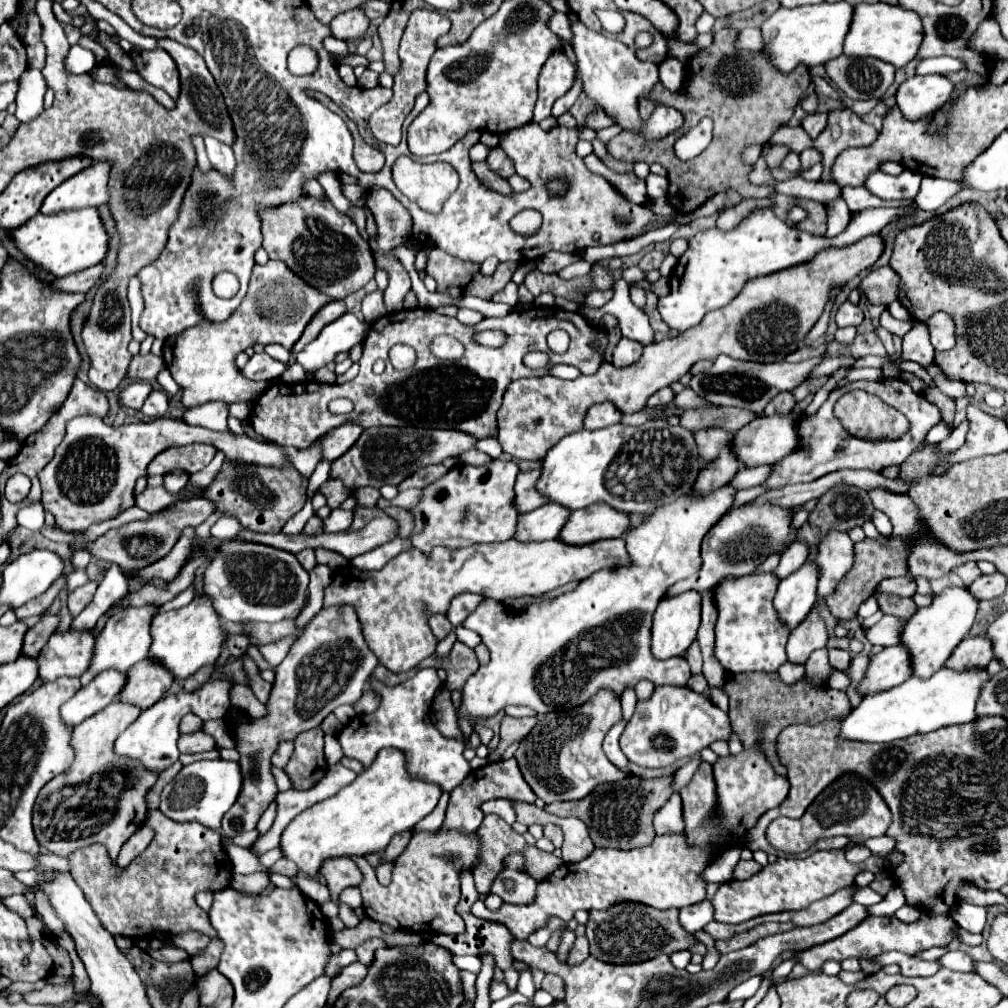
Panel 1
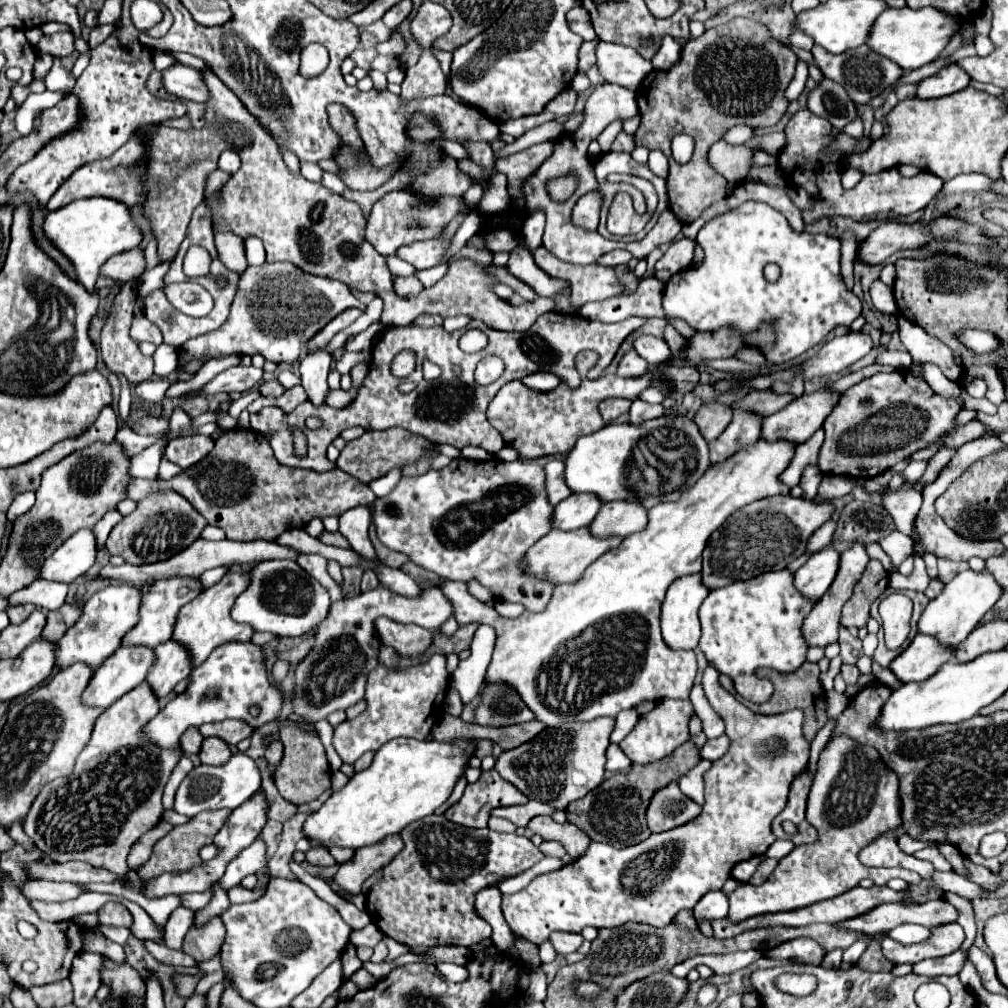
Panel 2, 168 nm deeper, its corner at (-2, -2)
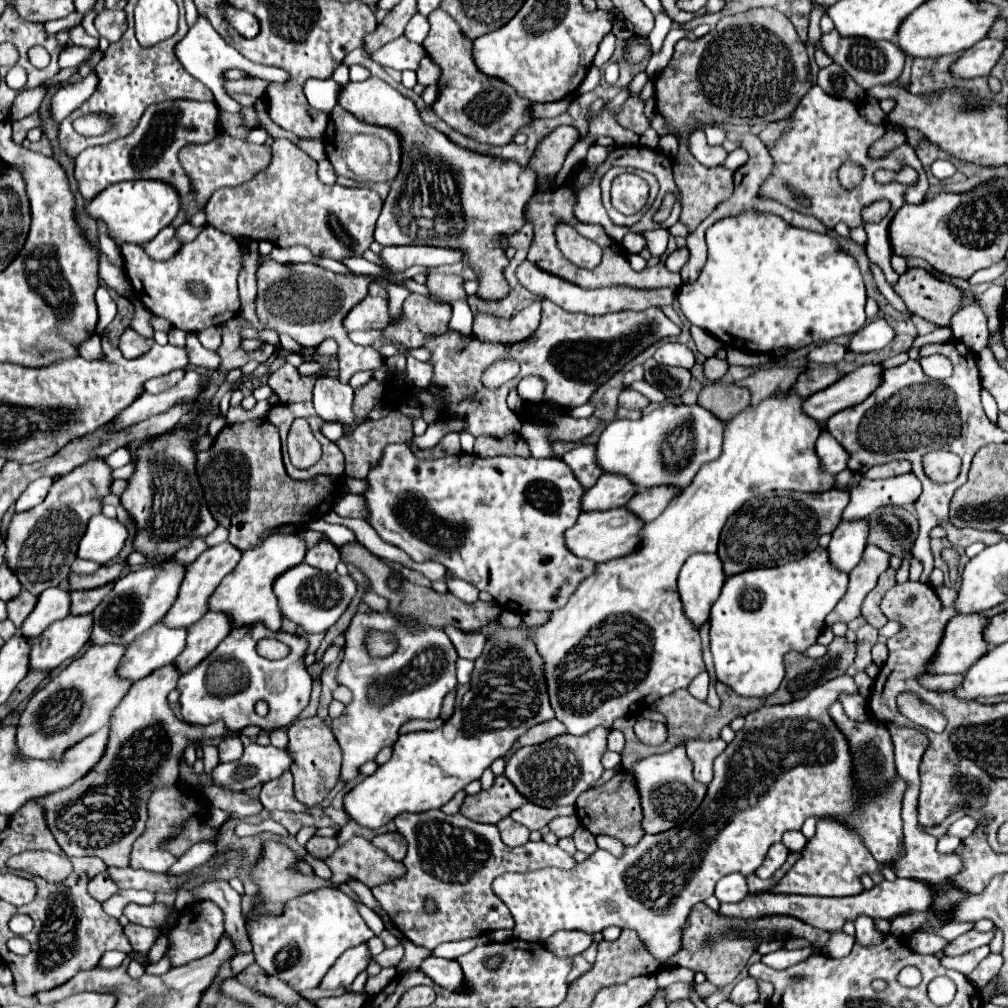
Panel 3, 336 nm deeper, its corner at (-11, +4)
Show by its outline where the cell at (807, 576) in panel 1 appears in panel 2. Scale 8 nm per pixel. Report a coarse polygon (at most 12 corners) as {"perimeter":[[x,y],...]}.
{"perimeter":[[816,552],[796,574],[798,590],[820,600],[836,578],[840,552]]}

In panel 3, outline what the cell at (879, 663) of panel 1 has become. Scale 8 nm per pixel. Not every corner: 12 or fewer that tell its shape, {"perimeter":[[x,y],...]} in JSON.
{"perimeter":[[951,618],[927,672],[963,674],[989,648],[987,618]]}

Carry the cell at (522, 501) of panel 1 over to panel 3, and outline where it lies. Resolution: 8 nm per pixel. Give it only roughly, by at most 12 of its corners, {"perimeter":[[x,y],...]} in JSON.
{"perimeter":[[577,446],[563,460],[583,488],[603,474],[595,446]]}

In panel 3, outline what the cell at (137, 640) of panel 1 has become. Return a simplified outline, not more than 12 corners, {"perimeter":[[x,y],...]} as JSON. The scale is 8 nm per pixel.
{"perimeter":[[223,542],[187,564],[163,624],[189,628],[241,552]]}

